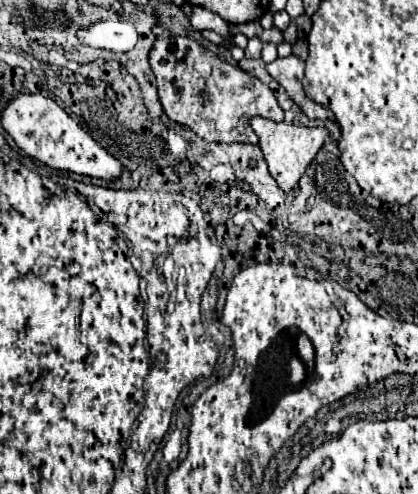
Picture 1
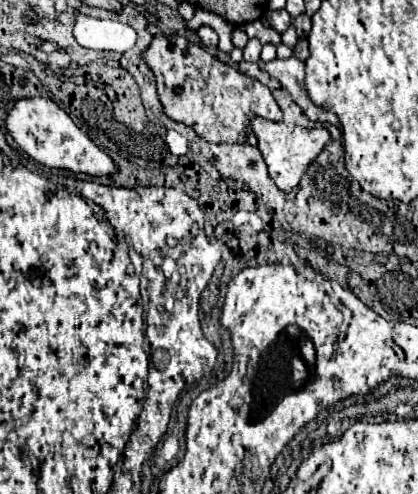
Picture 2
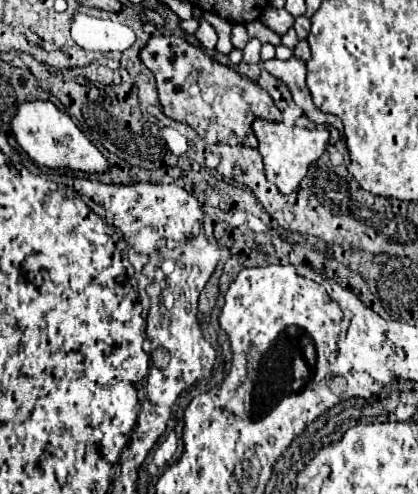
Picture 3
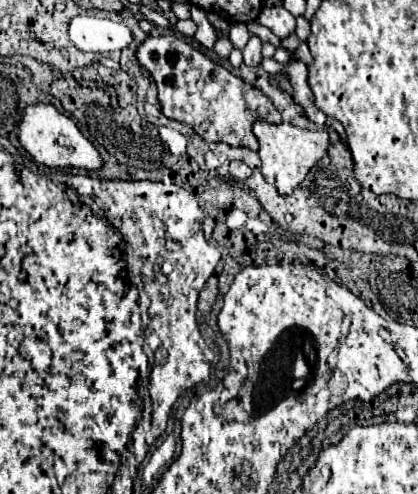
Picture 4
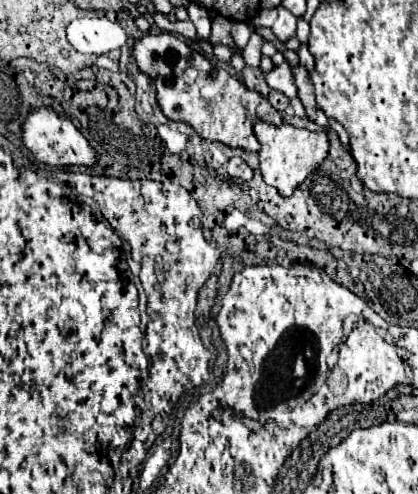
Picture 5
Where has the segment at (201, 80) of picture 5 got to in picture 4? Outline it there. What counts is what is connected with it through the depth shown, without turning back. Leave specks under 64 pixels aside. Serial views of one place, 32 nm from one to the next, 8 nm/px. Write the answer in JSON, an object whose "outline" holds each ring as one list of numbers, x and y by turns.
{"outline":[[148,36,140,44,136,58,156,80,164,116,190,124,206,142,224,142,256,150,258,140,252,132,252,124,256,120,272,124,282,122,280,112,260,88,250,86,240,76,212,62,204,52,192,48,180,36]]}

